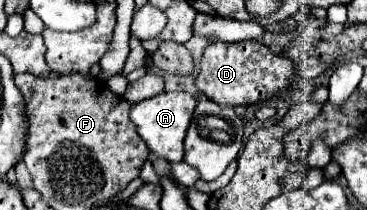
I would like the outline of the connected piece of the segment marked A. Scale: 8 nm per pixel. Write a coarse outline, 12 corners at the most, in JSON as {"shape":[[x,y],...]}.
{"shape":[[160,93],[132,105],[130,119],[148,149],[174,163],[196,97]]}

